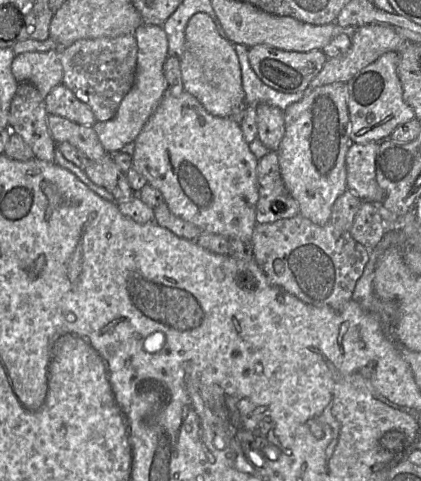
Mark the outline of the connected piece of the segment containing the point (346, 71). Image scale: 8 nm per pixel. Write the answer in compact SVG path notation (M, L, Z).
M366 25L354 28L351 33L351 46L348 51L338 57L328 58L323 69L311 81L309 89L315 89L333 83L347 84L360 70L375 62L387 52L400 53L405 41L395 30L382 25Z

